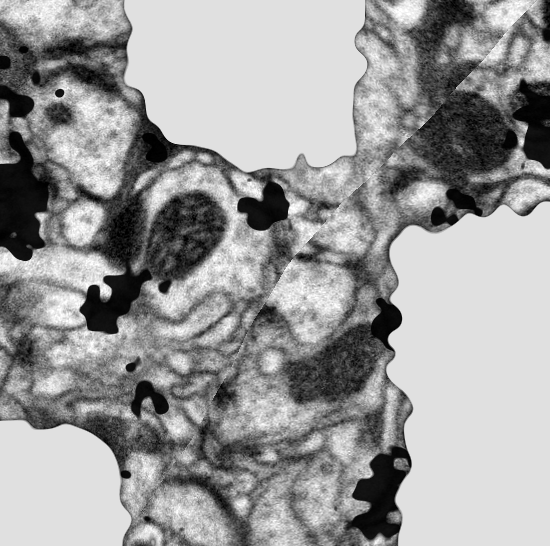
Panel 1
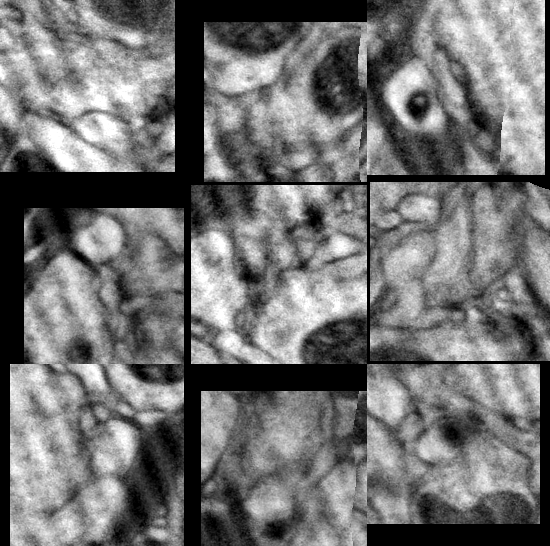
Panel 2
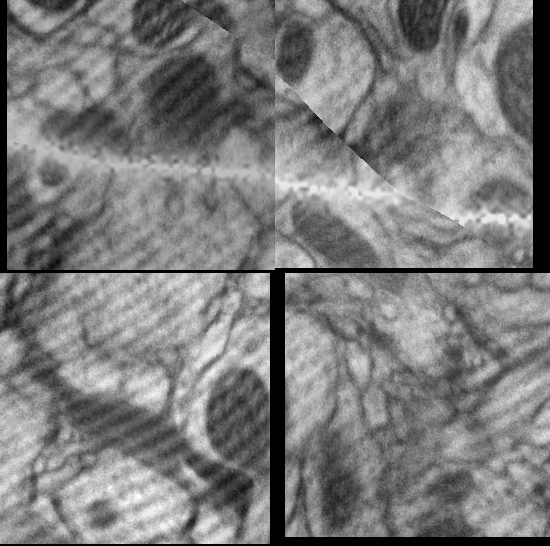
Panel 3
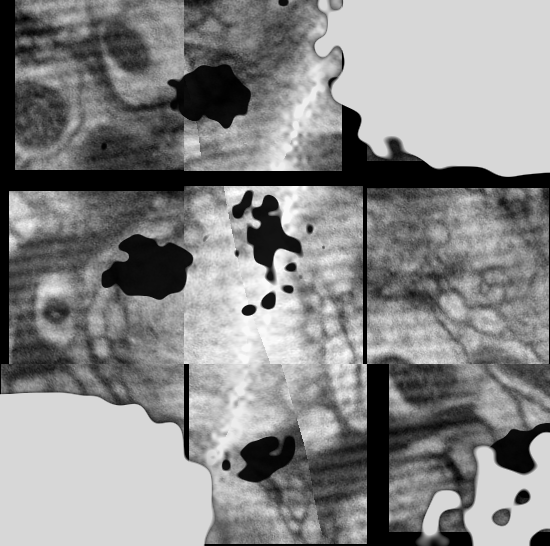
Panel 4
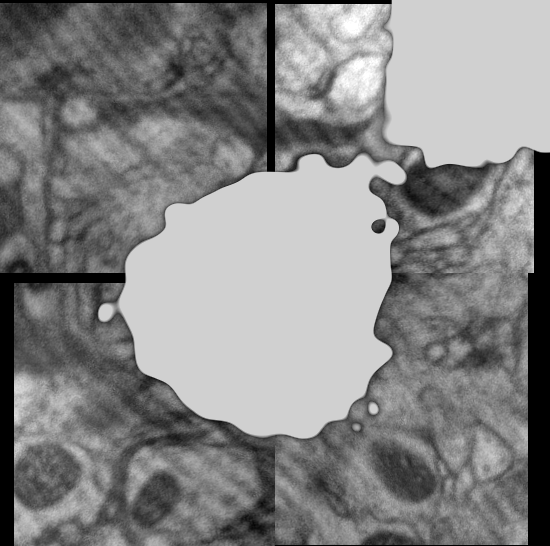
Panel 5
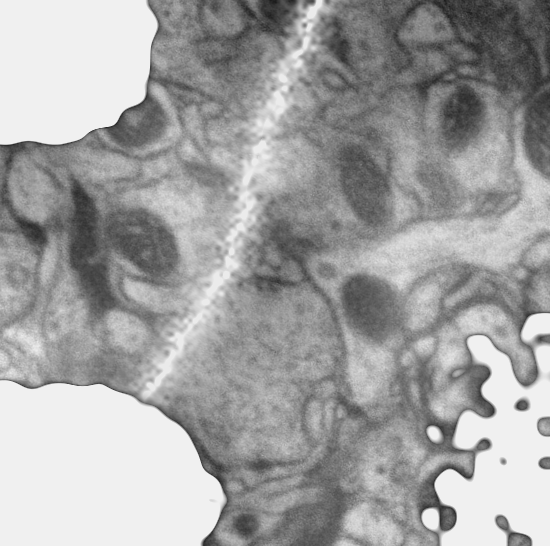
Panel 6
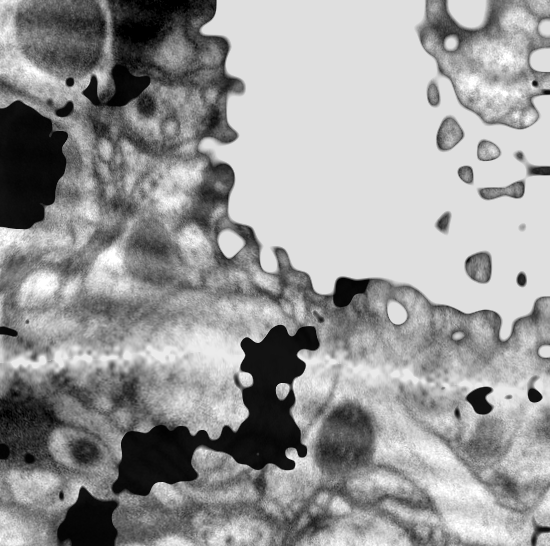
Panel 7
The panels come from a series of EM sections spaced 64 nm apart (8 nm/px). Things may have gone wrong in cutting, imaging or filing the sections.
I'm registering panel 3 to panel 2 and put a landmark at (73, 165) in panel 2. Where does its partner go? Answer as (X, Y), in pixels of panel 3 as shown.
(247, 536)

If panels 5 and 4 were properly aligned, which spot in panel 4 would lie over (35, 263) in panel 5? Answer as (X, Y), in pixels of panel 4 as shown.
(72, 319)

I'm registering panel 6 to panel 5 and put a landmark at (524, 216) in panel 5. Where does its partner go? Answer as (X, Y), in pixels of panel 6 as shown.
(167, 48)

